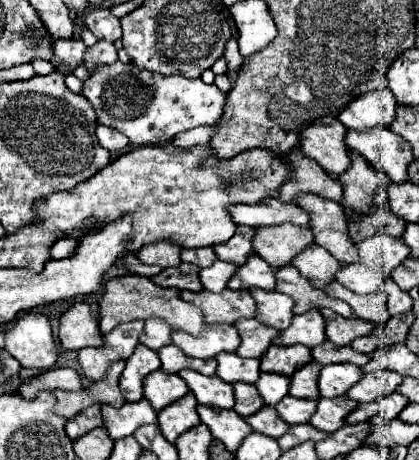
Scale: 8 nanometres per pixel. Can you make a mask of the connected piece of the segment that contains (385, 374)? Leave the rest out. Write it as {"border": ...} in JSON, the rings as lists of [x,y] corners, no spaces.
{"border":[[[376,371],[364,375],[346,395],[358,403],[368,403],[374,399],[382,399],[396,391],[396,387],[402,383],[400,373],[392,371]]]}

